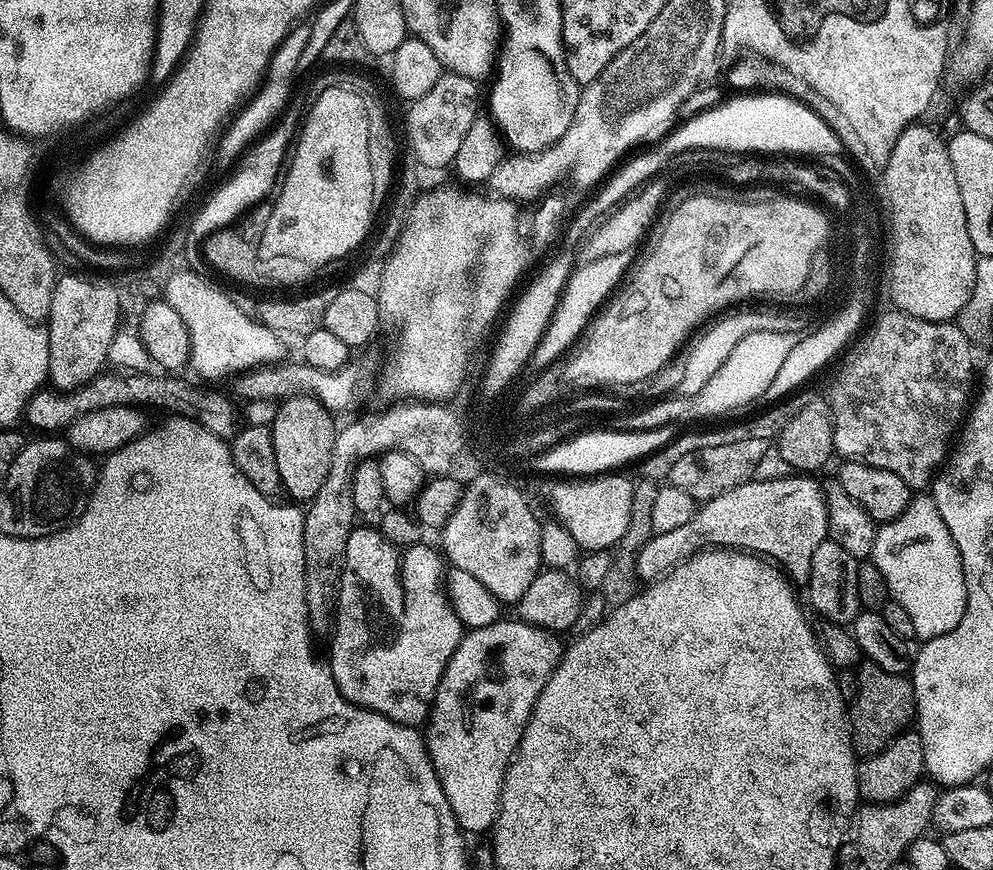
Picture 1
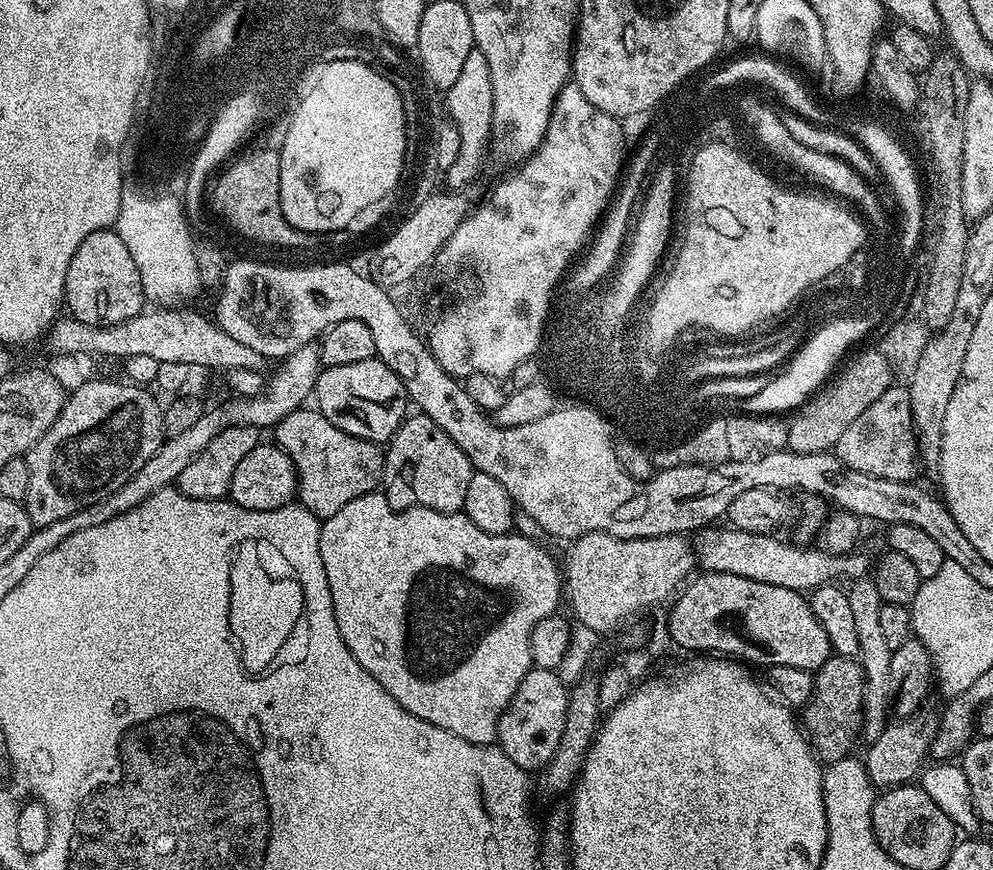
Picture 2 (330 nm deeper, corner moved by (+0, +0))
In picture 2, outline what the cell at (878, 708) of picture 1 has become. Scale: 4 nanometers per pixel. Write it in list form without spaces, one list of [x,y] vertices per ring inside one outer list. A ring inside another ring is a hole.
[[[831,655],[817,668],[812,681],[812,696],[802,709],[802,724],[809,744],[825,765],[838,762],[853,751],[864,726],[864,671],[859,659]]]

